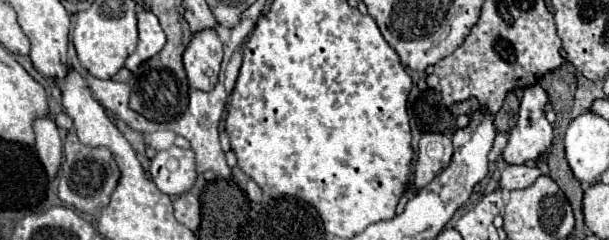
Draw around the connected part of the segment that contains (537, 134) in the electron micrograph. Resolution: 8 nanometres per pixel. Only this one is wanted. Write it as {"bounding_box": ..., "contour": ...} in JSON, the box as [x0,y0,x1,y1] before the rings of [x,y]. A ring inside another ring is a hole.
{"bounding_box":[502,83,552,165],"contour":[[[540,83],[524,89],[518,123],[510,129],[510,139],[502,153],[508,165],[524,165],[550,147],[552,125],[544,115],[546,103],[548,93],[542,89]]]}

